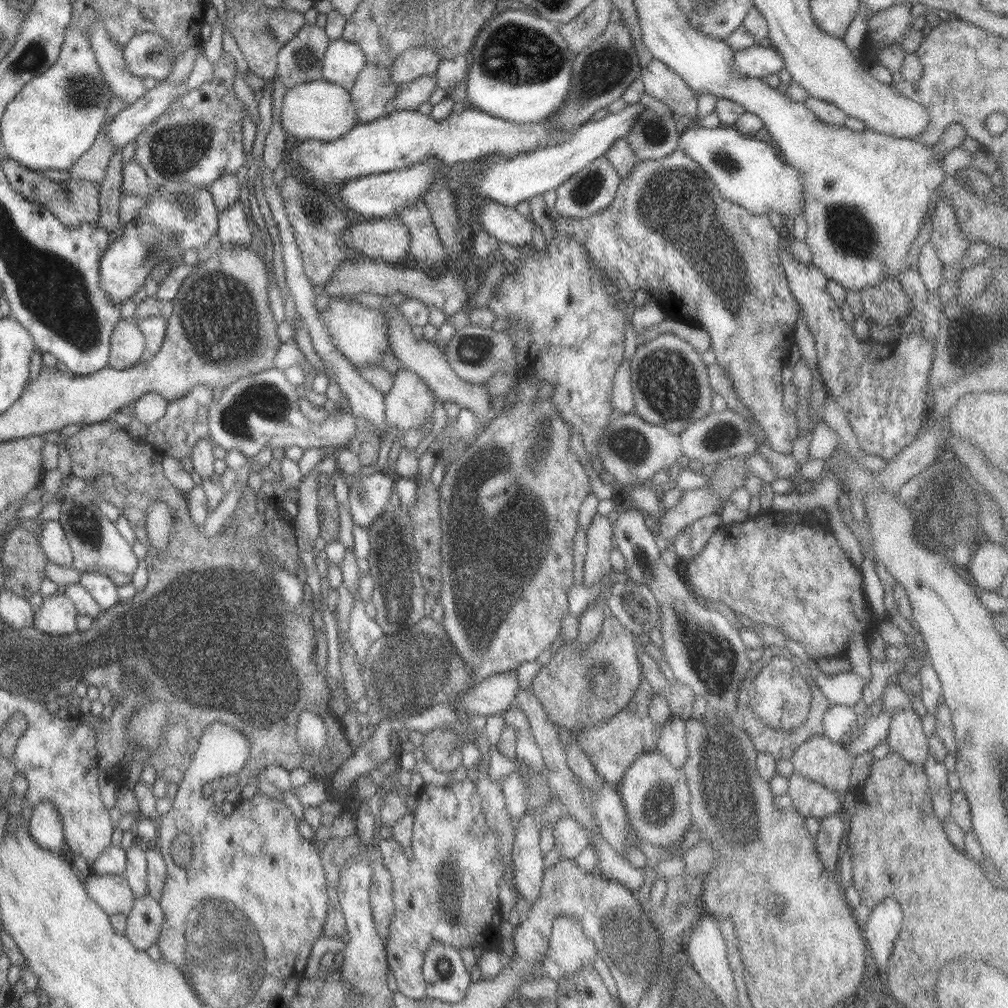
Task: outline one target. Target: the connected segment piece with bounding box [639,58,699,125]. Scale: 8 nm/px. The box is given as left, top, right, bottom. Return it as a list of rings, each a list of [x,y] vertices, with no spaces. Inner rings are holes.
[[[651,58],[640,68],[639,79],[643,92],[665,104],[671,116],[686,116],[689,124],[697,123],[697,94],[663,63]]]

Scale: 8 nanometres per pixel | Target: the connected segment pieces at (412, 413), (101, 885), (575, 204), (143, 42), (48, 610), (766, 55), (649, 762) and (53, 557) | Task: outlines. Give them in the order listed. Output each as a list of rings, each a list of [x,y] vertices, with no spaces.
[[[399,368],[392,387],[383,394],[384,415],[390,430],[400,433],[422,428],[431,417],[434,394],[412,372]]]
[[[93,875],[82,877],[87,896],[108,915],[126,915],[134,896],[122,875]]]
[[[603,156],[587,163],[581,170],[573,173],[555,189],[554,209],[559,217],[583,218],[595,214],[611,204],[615,196],[620,176]]]
[[[155,33],[133,36],[123,47],[125,71],[139,79],[161,81],[171,72],[175,59],[171,59],[173,46]]]
[[[55,592],[49,598],[42,599],[41,606],[33,614],[32,626],[45,634],[68,635],[77,632],[77,616],[74,605],[64,595]]]
[[[760,45],[733,52],[733,65],[738,75],[759,79],[776,75],[784,67],[783,60],[775,49]]]
[[[649,752],[641,754],[633,760],[629,768],[623,773],[622,779],[616,787],[619,798],[624,806],[626,821],[632,828],[632,835],[643,842],[653,845],[669,847],[676,846],[690,826],[689,791],[682,769],[673,768],[667,763],[661,753]]]
[[[47,520],[41,525],[38,546],[47,561],[67,568],[72,566],[69,544],[58,521]]]

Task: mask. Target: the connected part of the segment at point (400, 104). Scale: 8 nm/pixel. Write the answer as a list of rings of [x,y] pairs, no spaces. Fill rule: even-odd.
[[[434,74],[401,83],[386,106],[385,115],[393,113],[393,110],[407,110],[407,112],[417,110],[417,106],[426,102],[433,90]]]

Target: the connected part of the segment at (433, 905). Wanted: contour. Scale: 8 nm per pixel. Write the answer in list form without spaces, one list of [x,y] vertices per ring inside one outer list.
[[[465,778],[461,781],[451,782],[447,787],[424,785],[422,790],[416,798],[417,805],[412,812],[412,833],[410,843],[407,848],[393,842],[391,838],[380,840],[376,846],[380,852],[383,866],[389,871],[392,878],[392,903],[393,903],[393,916],[389,927],[389,937],[385,939],[384,950],[386,952],[386,964],[388,970],[393,974],[393,980],[397,983],[397,992],[402,996],[409,998],[409,1000],[419,1001],[421,998],[426,998],[425,995],[425,982],[422,978],[421,966],[422,958],[425,950],[433,944],[445,944],[451,946],[453,949],[471,948],[475,946],[480,947],[481,944],[487,942],[489,950],[495,950],[499,944],[499,923],[503,920],[498,911],[498,896],[497,896],[497,883],[504,880],[504,866],[498,858],[498,850],[496,847],[496,838],[494,832],[487,826],[483,818],[482,811],[480,810],[479,798],[476,793],[476,788],[472,781]]]

